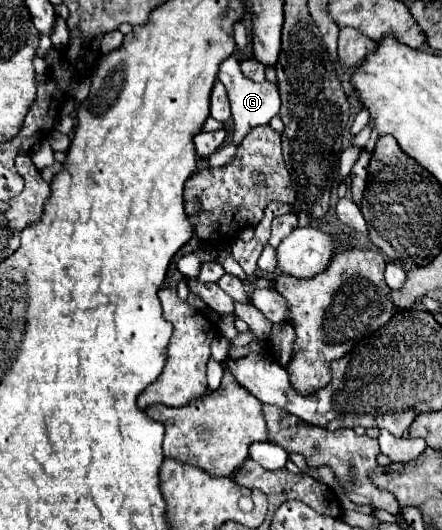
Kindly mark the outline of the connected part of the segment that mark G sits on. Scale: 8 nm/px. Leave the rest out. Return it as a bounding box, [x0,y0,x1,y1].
[218,56,280,145]

